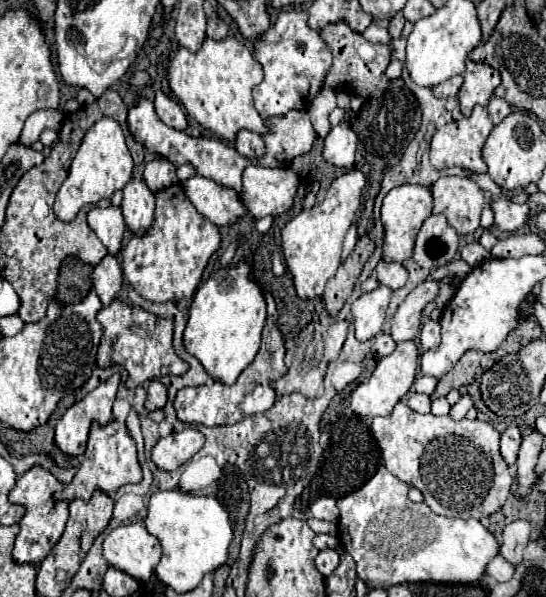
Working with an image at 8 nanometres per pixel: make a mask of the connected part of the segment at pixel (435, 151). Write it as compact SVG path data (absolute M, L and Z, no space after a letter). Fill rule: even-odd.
M476 105L470 117L464 117L460 121L452 121L444 127L440 127L430 143L430 161L436 169L442 167L464 167L474 173L486 173L486 163L482 161L482 145L486 143L490 131L494 129L494 123L486 111L486 107Z

